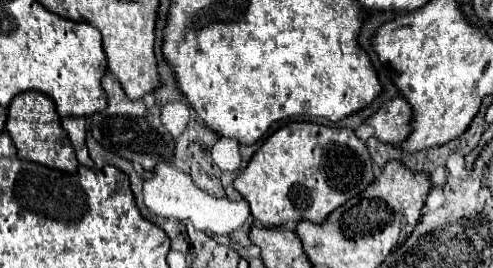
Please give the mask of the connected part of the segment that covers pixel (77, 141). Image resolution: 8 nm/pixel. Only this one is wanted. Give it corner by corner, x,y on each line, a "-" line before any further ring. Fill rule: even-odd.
67,116
67,118
61,120
61,126
63,126
63,130
69,134
69,140
71,140
73,148
75,148
77,160
79,160
83,166
93,168
93,162
91,162
89,152
87,152
87,146
85,146
85,118
79,118
79,116
71,118
71,116

